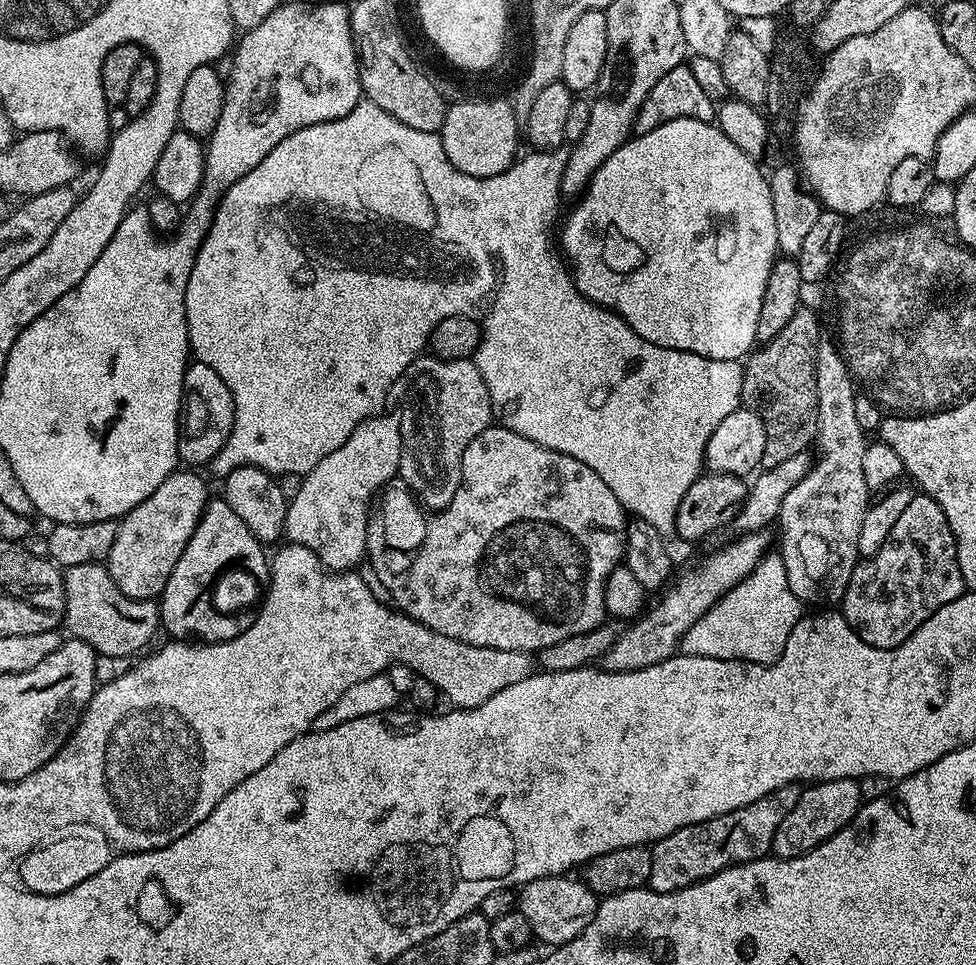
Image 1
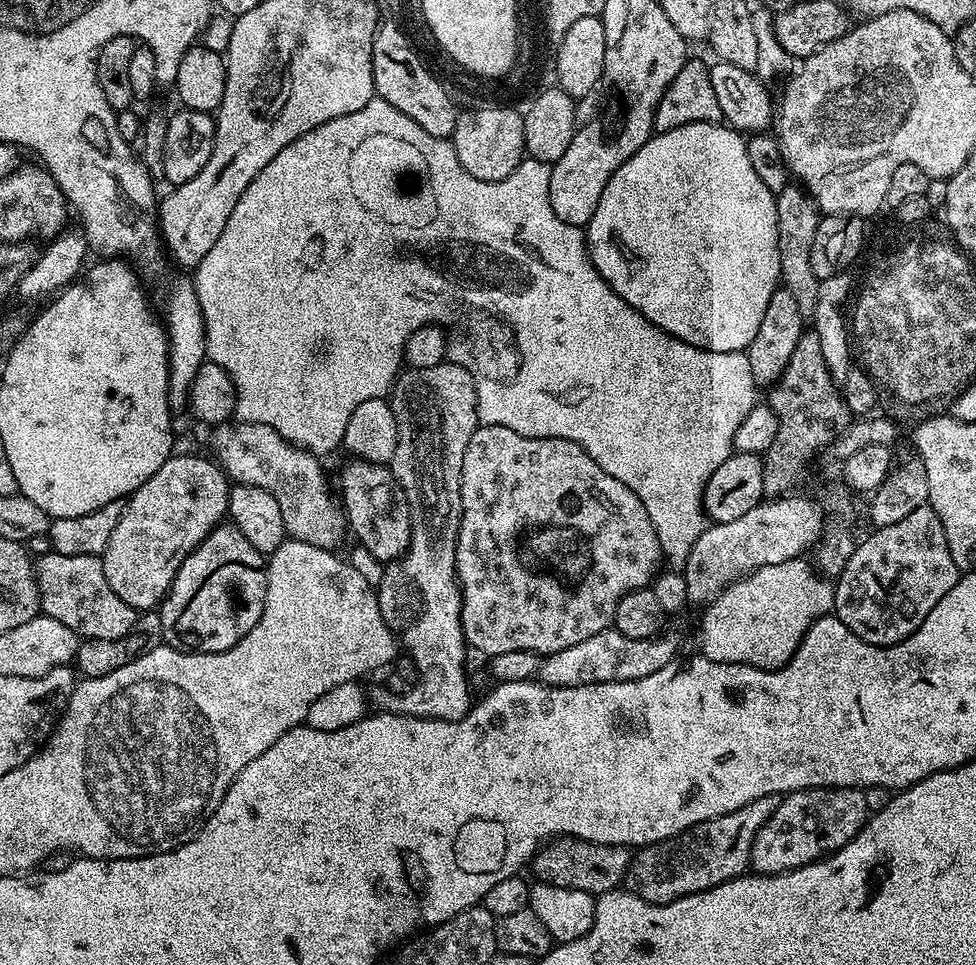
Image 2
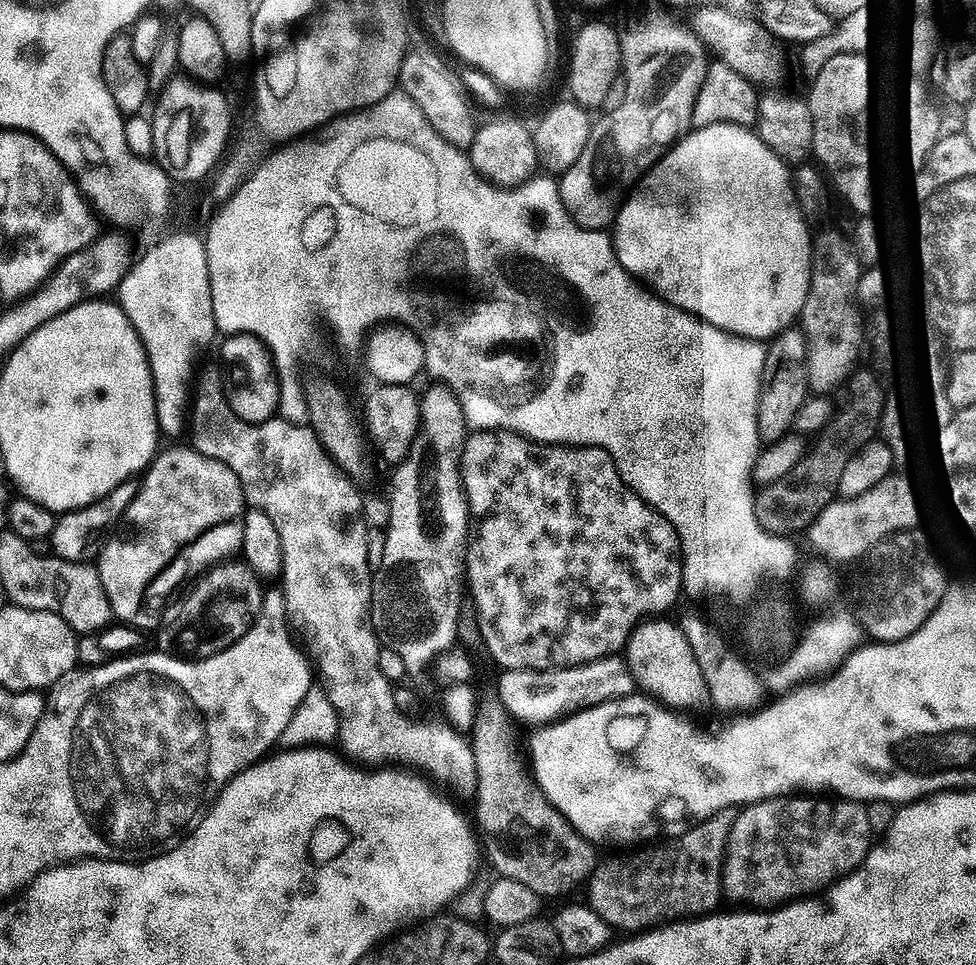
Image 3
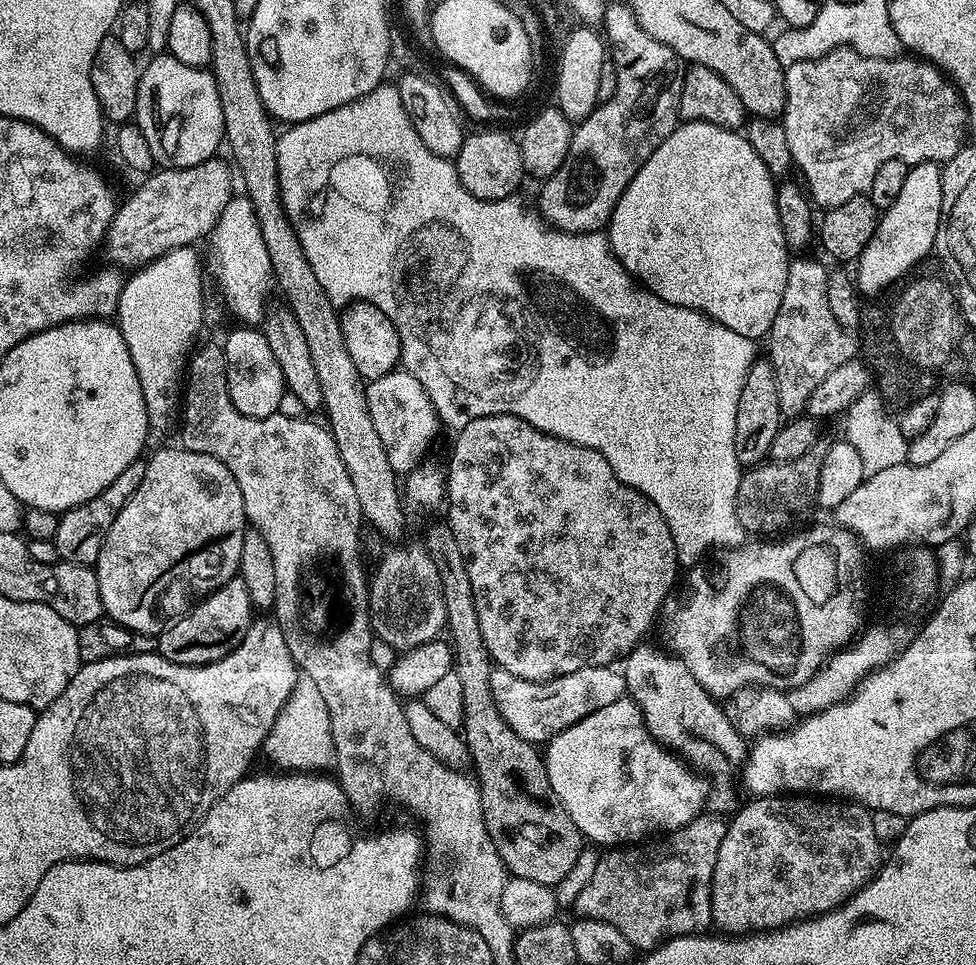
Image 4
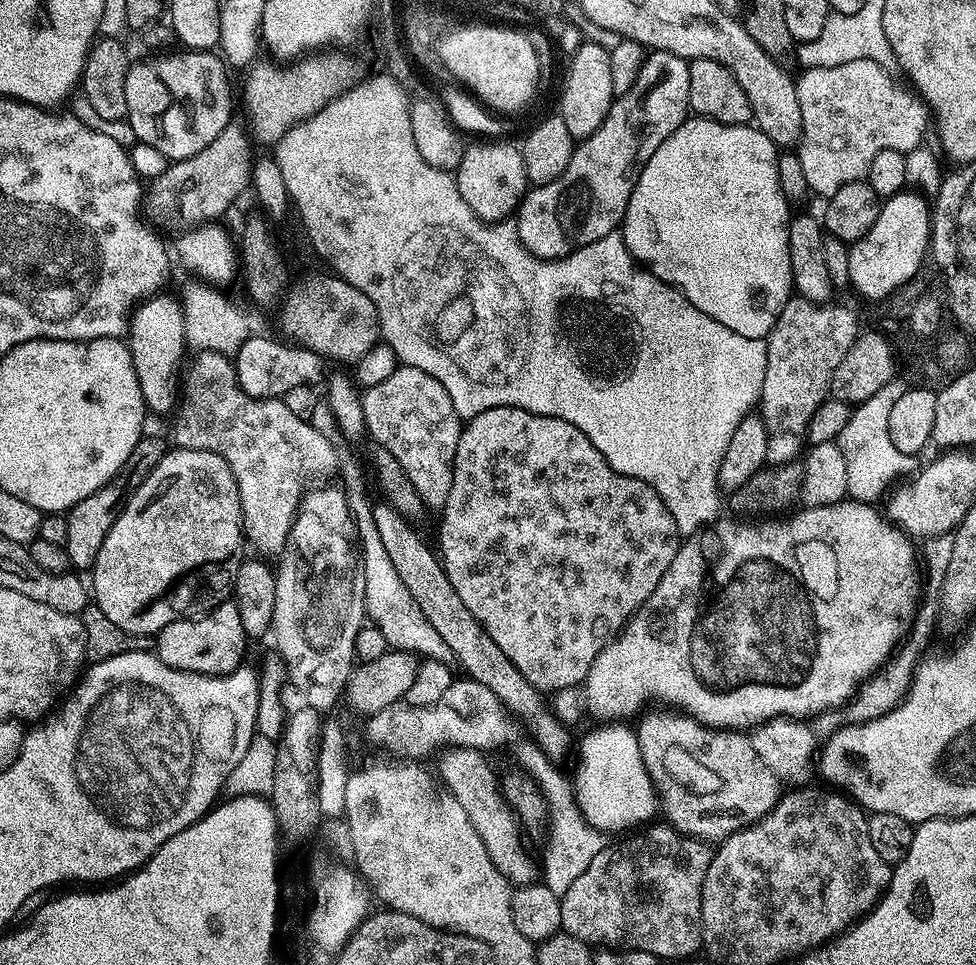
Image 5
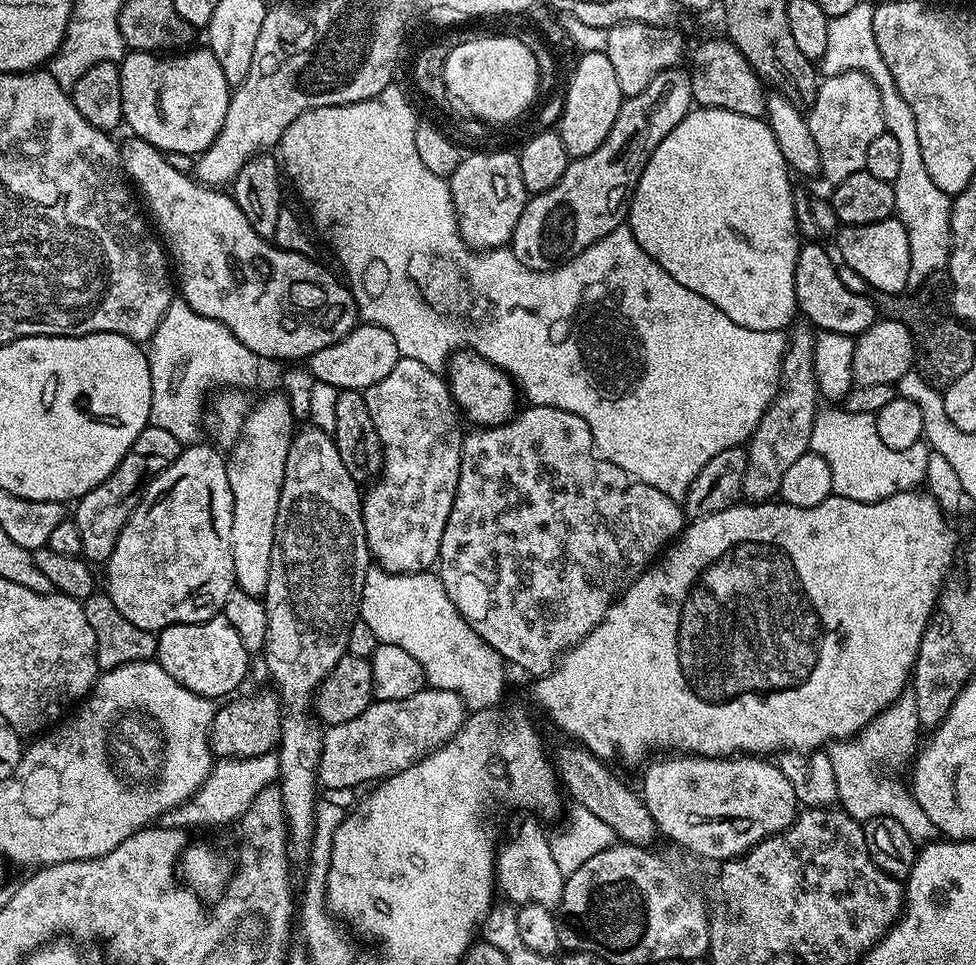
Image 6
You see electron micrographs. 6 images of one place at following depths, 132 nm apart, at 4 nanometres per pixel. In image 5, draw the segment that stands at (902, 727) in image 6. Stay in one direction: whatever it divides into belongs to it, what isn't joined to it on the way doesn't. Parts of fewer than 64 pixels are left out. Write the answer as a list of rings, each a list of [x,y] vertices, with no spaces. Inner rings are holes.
[[[951,532],[923,539],[921,543],[923,546],[920,546],[920,558],[923,567],[924,564],[926,566],[927,578],[924,578],[925,592],[917,607],[916,615],[913,617],[912,627],[909,628],[908,635],[886,665],[876,672],[871,679],[864,681],[860,685],[859,691],[853,696],[852,700],[841,708],[821,712],[811,719],[810,727],[814,730],[814,736],[818,742],[830,739],[840,728],[855,726],[868,720],[877,720],[880,717],[884,717],[893,709],[896,709],[901,701],[904,700],[909,689],[912,687],[915,672],[925,655],[923,652],[927,648],[932,636],[932,627],[938,624],[938,598],[936,593],[940,588],[942,580],[944,580],[944,574],[946,574],[949,561],[951,561],[954,538],[955,536]]]

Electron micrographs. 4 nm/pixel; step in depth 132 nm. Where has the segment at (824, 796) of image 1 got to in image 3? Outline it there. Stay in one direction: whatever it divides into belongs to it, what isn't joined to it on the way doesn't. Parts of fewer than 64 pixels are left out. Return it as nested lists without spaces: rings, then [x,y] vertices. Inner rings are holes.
[[[789,794],[759,800],[737,813],[728,855],[724,857],[723,895],[732,900],[749,900],[752,906],[779,906],[823,893],[829,884],[859,868],[873,843],[870,818],[866,818],[866,807],[861,801],[829,798],[824,794]]]

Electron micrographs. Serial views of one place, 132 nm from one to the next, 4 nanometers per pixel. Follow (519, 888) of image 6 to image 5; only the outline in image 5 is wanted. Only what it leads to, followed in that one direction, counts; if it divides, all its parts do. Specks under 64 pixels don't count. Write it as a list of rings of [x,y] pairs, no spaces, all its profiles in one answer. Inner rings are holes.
[[[454,748],[447,749],[441,755],[440,762],[440,776],[439,779],[452,796],[455,801],[462,806],[462,810],[466,812],[466,816],[470,818],[471,825],[474,830],[477,830],[479,837],[482,838],[482,844],[486,848],[486,852],[490,855],[490,860],[495,868],[509,880],[509,883],[515,887],[524,887],[528,884],[535,883],[540,876],[540,866],[532,858],[531,854],[526,851],[526,846],[522,840],[520,822],[516,818],[517,812],[508,802],[507,797],[504,796],[501,790],[501,781],[499,775],[496,776],[493,768],[487,761],[487,755],[483,752],[477,751],[476,748]]]

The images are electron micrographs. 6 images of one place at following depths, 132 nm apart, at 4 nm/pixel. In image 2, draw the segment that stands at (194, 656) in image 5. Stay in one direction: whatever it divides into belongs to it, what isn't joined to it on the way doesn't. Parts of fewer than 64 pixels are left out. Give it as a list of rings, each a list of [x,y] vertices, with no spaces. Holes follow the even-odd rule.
[[[231,522],[217,524],[216,529],[182,562],[182,566],[172,583],[172,589],[168,591],[168,595],[159,605],[158,613],[160,612],[160,632],[164,635],[163,643],[169,648],[179,648],[185,652],[225,652],[230,650],[242,637],[250,634],[250,630],[254,630],[258,618],[262,618],[262,610],[266,606],[267,577],[268,565],[265,553],[254,550],[254,546],[250,546],[250,542],[246,542],[246,534],[242,534],[242,530],[238,530],[235,524]]]

